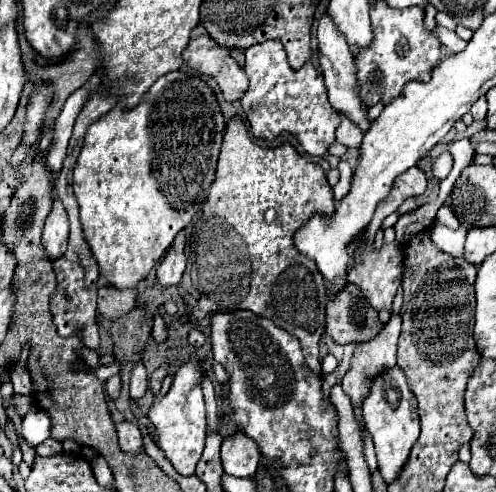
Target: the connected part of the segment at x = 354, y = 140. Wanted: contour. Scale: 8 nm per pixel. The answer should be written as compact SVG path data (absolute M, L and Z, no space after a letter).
M340 115L340 117L342 117L342 123L336 131L338 143L342 143L346 147L352 147L352 149L358 149L360 143L362 143L362 131L346 115Z

